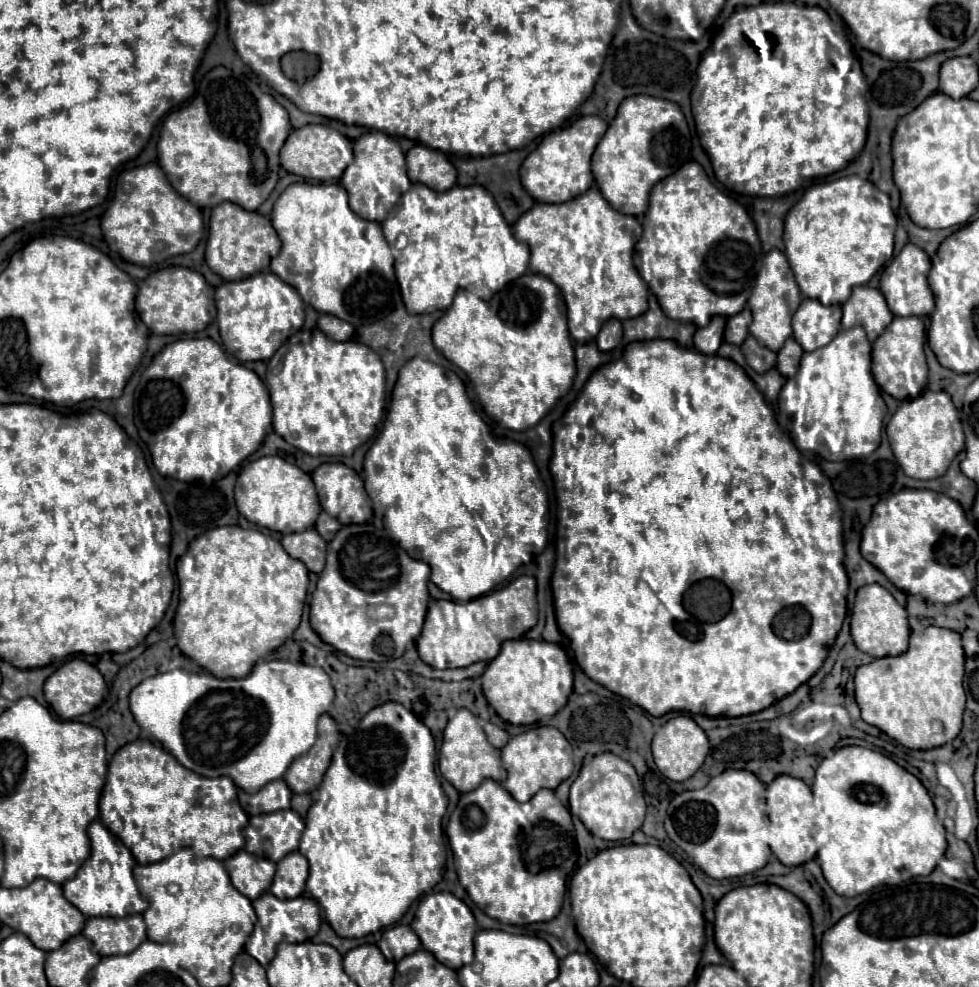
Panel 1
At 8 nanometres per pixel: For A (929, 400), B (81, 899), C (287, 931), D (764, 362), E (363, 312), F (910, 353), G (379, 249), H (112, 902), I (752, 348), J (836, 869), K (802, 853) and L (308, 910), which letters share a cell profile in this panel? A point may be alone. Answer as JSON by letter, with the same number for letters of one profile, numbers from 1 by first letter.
{"A":1,"B":2,"C":3,"D":4,"E":5,"F":6,"G":5,"H":2,"I":4,"J":7,"K":8,"L":3}

